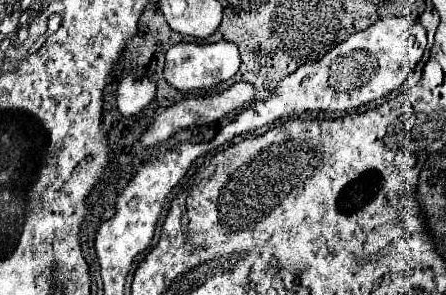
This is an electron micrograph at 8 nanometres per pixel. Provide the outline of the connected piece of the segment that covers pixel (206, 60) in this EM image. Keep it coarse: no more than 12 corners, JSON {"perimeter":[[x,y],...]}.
{"perimeter":[[228,41],[178,43],[164,79],[182,93],[210,91],[238,73]]}

